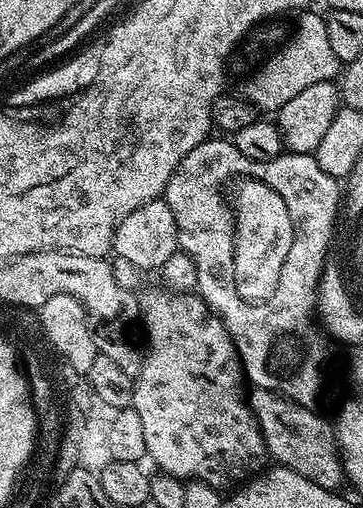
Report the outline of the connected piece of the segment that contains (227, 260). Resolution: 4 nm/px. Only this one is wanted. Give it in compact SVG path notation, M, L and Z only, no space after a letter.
M290 151L288 153L282 153L279 157L275 157L271 161L266 163L256 163L251 161L247 157L242 155L233 155L233 160L231 160L231 165L228 166L227 170L224 172L226 176L233 177L248 177L251 179L257 179L259 182L265 182L271 189L275 189L275 192L279 193L279 196L283 197L283 202L287 205L287 211L291 217L291 225L294 226L294 240L291 241L291 251L287 254L286 261L283 262L282 277L279 279L278 288L275 289L275 293L270 297L269 300L265 301L264 304L251 303L249 301L243 300L237 293L234 283L234 239L235 239L235 215L234 212L227 206L223 207L219 203L218 197L209 192L203 191L203 186L207 185L211 181L211 177L207 174L202 176L192 176L192 177L178 177L172 178L171 181L165 186L164 201L169 204L171 208L171 213L174 213L175 223L177 227L177 235L183 235L183 231L197 231L197 251L191 249L188 251L188 255L192 257L196 265L196 277L197 285L196 292L201 299L207 300L207 291L215 291L219 295L231 295L231 305L229 307L214 307L212 309L213 313L224 322L225 328L231 332L236 331L236 329L243 330L244 339L238 338L236 340L237 354L241 357L241 363L243 370L247 376L248 382L252 384L254 388L261 388L263 390L276 391L280 395L284 395L287 399L292 399L294 402L298 403L299 406L305 406L312 408L315 401L321 395L321 390L325 387L325 362L329 359L329 345L331 345L330 340L327 338L325 331L321 329L320 326L315 322L315 312L317 309L317 288L320 285L320 275L323 273L325 259L329 255L330 244L335 238L335 232L333 232L333 226L337 223L337 213L339 217L339 212L342 210L342 198L343 198L343 187L342 184L335 177L331 177L327 173L323 173L323 169L319 169L319 161L317 160L316 154L304 155L303 153L295 153Z

